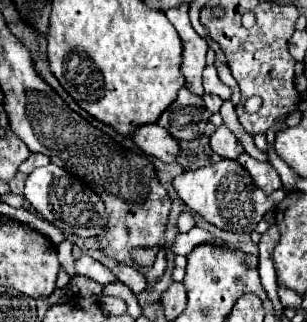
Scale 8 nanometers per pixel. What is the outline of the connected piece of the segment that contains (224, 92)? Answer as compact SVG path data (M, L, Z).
M208 65L204 69L204 91L206 93L216 93L224 101L232 99L232 89L218 79L218 73L216 73L216 67L214 65Z

